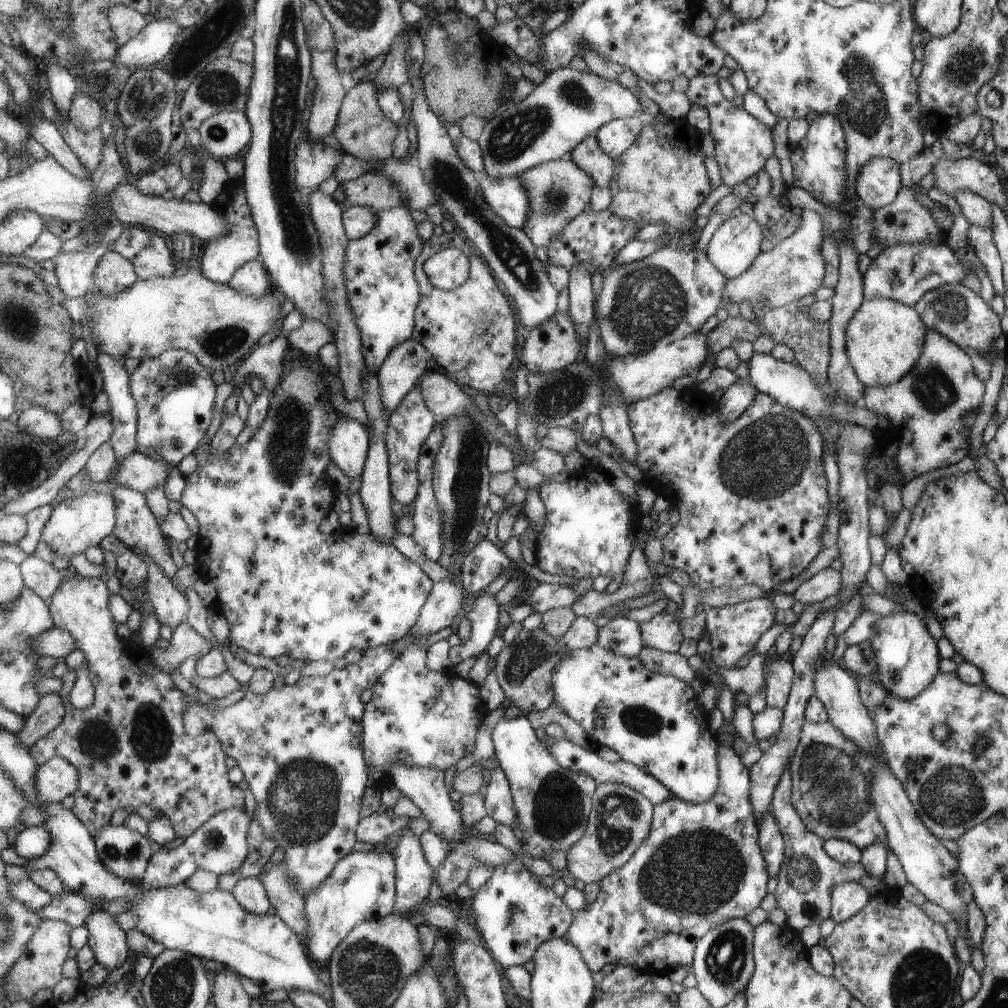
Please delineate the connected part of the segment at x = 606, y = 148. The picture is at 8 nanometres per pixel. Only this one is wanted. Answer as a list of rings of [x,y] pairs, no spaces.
[[[617,118],[602,125],[595,132],[595,138],[597,138],[599,148],[609,158],[615,159],[630,149],[641,131],[642,124],[637,118]]]

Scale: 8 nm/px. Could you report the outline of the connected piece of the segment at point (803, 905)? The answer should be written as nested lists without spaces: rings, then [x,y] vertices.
[[[785,764],[785,770],[781,772],[775,790],[773,790],[770,801],[771,814],[778,823],[782,839],[785,840],[785,857],[779,868],[777,888],[775,898],[777,898],[776,908],[780,908],[785,913],[785,925],[793,930],[801,931],[811,924],[821,924],[830,917],[829,892],[835,884],[841,882],[859,881],[862,876],[868,876],[865,868],[861,866],[860,860],[857,862],[839,863],[825,855],[822,850],[821,838],[805,829],[805,824],[801,821],[799,814],[793,808],[790,800],[791,780]]]

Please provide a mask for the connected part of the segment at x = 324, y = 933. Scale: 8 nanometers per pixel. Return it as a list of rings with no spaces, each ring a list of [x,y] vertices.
[[[351,851],[338,861],[327,880],[315,892],[305,897],[305,920],[307,932],[303,934],[304,946],[311,960],[325,968],[335,946],[346,937],[347,932],[363,920],[375,920],[386,916],[393,908],[393,894],[397,870],[389,852]]]

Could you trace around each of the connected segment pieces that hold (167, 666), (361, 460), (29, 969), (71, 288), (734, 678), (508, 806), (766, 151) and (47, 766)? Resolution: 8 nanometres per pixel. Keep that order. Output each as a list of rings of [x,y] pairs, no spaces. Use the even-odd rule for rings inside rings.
[[[183,621],[175,626],[167,648],[155,651],[155,666],[158,666],[159,670],[167,670],[167,674],[172,674],[186,658],[199,659],[209,650],[211,644]]]
[[[336,413],[335,424],[329,430],[327,446],[333,463],[349,479],[362,474],[369,453],[370,440],[367,439],[367,432],[361,424]]]
[[[42,919],[33,938],[27,944],[27,952],[13,964],[5,978],[5,996],[9,1005],[15,1001],[30,1000],[38,990],[57,986],[63,980],[63,964],[69,959],[73,926],[60,920]]]
[[[115,224],[106,231],[106,235],[94,252],[59,252],[54,259],[59,289],[68,299],[85,297],[95,283],[95,270],[101,258],[116,244],[126,231],[123,224]]]
[[[769,653],[753,654],[749,658],[747,666],[743,668],[717,668],[712,662],[706,662],[710,671],[721,675],[724,684],[728,686],[729,691],[735,693],[745,692],[749,696],[747,709],[753,714],[757,714],[765,708],[765,692],[763,686],[762,665],[763,660],[767,658]],[[718,670],[718,671],[717,671]]]
[[[499,764],[489,771],[489,781],[484,784],[486,794],[484,795],[484,803],[487,815],[498,824],[503,824],[509,829],[513,829],[515,822],[515,810],[513,810],[509,786],[503,770]]]
[[[716,75],[697,76],[688,80],[684,94],[689,104],[701,106],[710,118],[710,136],[713,139],[714,159],[719,166],[721,184],[733,187],[744,183],[764,168],[765,161],[774,155],[774,135],[771,130],[747,114],[743,108],[732,104],[719,90]]]
[[[54,757],[37,770],[37,796],[41,802],[59,803],[79,789],[79,770],[69,760]]]

